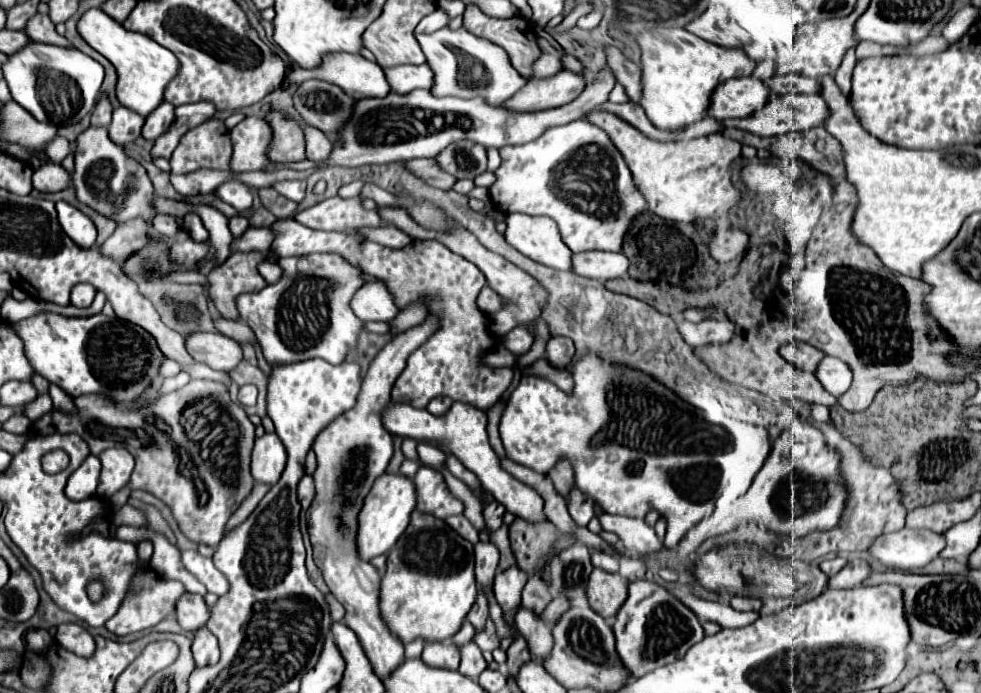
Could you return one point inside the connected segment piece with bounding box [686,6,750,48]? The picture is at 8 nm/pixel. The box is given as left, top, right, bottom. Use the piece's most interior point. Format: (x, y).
(715, 25)

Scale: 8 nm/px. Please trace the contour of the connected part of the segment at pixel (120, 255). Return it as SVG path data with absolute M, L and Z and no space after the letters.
M142 218L128 220L126 224L120 224L102 246L98 246L98 252L118 264L124 264L132 254L144 248L146 234L148 224Z

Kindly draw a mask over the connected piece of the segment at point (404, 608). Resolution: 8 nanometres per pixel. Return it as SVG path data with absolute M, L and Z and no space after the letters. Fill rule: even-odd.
M414 510L406 532L388 554L386 574L380 582L380 616L388 630L402 644L416 638L448 640L460 630L476 594L474 546L454 534L444 520ZM452 544L454 550L450 550Z

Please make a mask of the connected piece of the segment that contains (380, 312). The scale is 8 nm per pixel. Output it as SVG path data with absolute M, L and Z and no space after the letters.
M378 280L364 282L362 288L354 294L350 308L362 322L368 322L368 320L390 322L398 314L398 308L396 308L388 288Z

